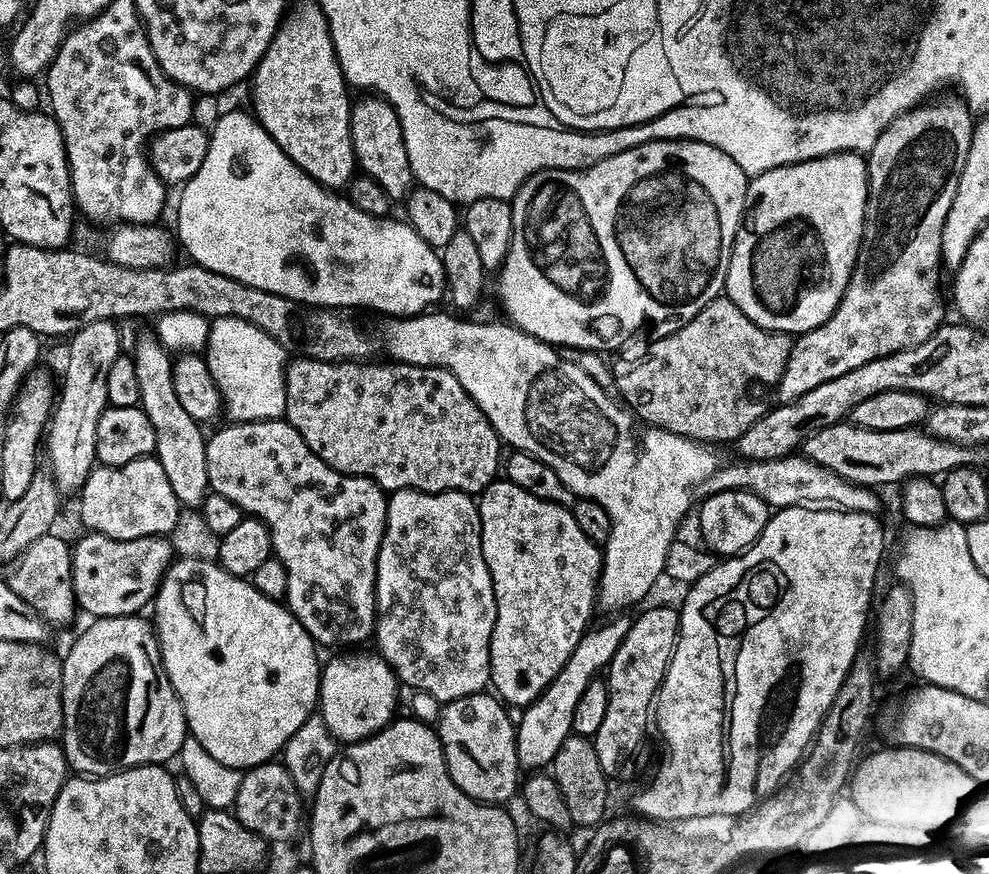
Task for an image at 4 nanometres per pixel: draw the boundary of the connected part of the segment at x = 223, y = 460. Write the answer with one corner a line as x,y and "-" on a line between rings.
287,419
228,422
225,425
225,428
218,429
213,436
209,435
204,445
209,489
222,494
222,498
230,498
230,502
234,502
234,506
238,506
241,513
264,521
272,539
273,553
276,559
282,562
282,566
286,568
286,586
288,587
286,607
295,616
297,622
311,634
317,645
363,645
360,643
367,636
369,639
373,635
376,626
376,563
378,562
378,550
384,537
384,527
388,517
388,496
384,489
379,488
373,480
368,480
365,476
348,476
345,472
335,472
329,464
322,462
322,458
318,458
318,454
314,454
310,450
310,446
306,446
302,434
298,434
298,430
294,430
294,426
290,426

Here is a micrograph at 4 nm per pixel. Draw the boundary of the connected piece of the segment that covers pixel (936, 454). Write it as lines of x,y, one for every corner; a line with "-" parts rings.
851,422
831,424
804,439
803,455
818,466
855,484
875,489
876,484
899,485
909,476
943,477
949,468
959,468
972,456
973,449
948,444
920,426
902,430
866,430

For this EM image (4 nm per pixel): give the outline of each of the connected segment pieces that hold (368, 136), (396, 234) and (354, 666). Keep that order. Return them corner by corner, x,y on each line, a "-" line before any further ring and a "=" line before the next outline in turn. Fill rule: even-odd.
375,94
361,96
364,96
361,100
353,99
350,104
350,138
359,171
376,182
392,201
403,201
414,187
414,177
410,170
410,158
406,158
402,126
387,100
=
225,111
218,118
216,125
210,129
210,135
208,137
208,149
204,159
202,159
202,164
198,168
197,172
188,179
187,183
179,189
180,192
180,205
176,208
176,228
174,227
175,235
178,237
179,243
182,245
184,243
184,248
188,251
187,259
194,264
201,264
206,270
214,270
218,274
226,274
230,278
234,278
238,282
242,282
246,286
254,286
258,290
266,290
270,294
278,294
279,296
285,296
291,300
297,300
299,304
315,304
317,308
334,308
337,310
352,310
348,308
373,308
376,312
385,312
383,315
388,318
399,318
402,316
415,316
417,314
423,314
439,302
440,298
445,295
445,276
443,270
443,262
441,260
441,253
436,250
429,251
427,254
428,260
412,260
412,244
414,245
414,233
410,225
407,224
403,219
392,220
388,216
371,216
366,214
362,210
358,210
352,205
343,195
337,194
335,191
329,190
321,186
314,178
310,178
310,174
306,174
295,162
290,159
283,150
278,146
278,142
274,142
274,138
270,138
268,131
262,127
260,121
253,118
247,111
244,112
228,112
-
372,248
377,248
380,251
380,257
376,260
376,268
372,268
=
364,650
345,651
348,652
345,656
334,657
320,670
318,714
324,719
333,740
337,742
364,740
391,724
397,715
398,681
392,668
375,651
360,651

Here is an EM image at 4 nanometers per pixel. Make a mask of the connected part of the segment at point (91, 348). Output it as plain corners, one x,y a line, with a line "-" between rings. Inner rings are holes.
95,320
83,324
67,341
68,361
64,364
64,381
61,384
59,381
58,395
46,429
46,462
52,468
54,482
64,498
75,497
98,464
98,418
102,418
105,408
109,407
106,374
110,374
110,366
114,366
116,359
122,355
120,332
116,326
111,320

